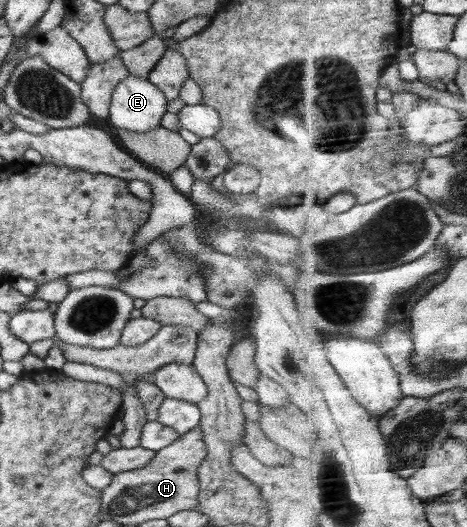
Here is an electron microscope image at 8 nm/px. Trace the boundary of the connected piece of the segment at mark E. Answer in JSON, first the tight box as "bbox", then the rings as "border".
{"bbox":[109,74,166,132],"border":[[[129,74],[112,93],[109,120],[115,128],[149,132],[161,124],[166,105],[166,97],[157,86]]]}

